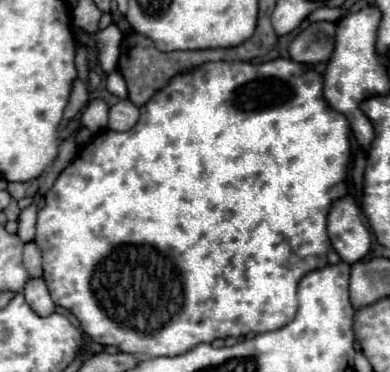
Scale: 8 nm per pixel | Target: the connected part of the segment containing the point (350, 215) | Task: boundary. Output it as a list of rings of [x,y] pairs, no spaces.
[[[345,195],[331,205],[327,227],[331,245],[335,247],[335,251],[343,261],[353,265],[367,255],[371,247],[371,235],[351,195]]]

